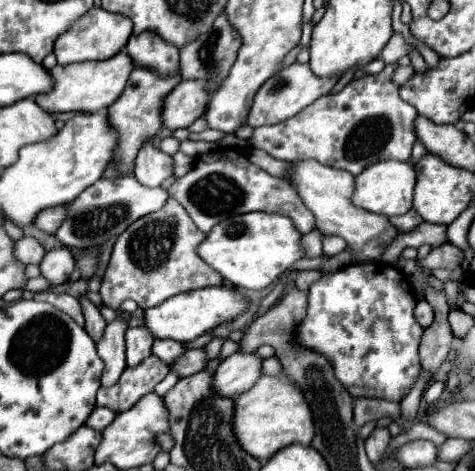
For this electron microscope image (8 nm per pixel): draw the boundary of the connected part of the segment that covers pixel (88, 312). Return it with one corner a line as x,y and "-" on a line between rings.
81,296
79,302
81,302
81,308
83,308
83,316
85,316
85,330
87,330
87,334
95,342
99,342
101,340
101,334
103,334
103,330
107,326
107,322
101,318
97,306
93,306
87,296

